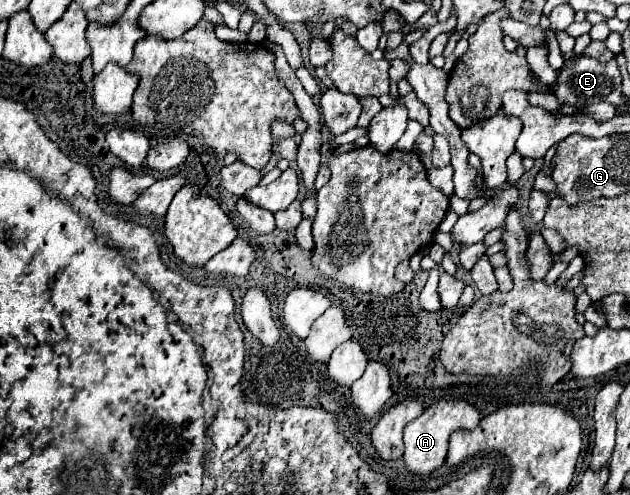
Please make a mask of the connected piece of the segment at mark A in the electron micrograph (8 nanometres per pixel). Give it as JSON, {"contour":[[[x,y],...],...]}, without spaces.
{"contour":[[[439,399],[433,401],[417,419],[413,419],[411,423],[407,423],[405,427],[405,463],[407,469],[411,473],[431,473],[435,469],[439,469],[445,463],[445,455],[447,455],[447,443],[449,443],[449,435],[455,429],[471,429],[477,427],[481,419],[481,413],[477,407],[473,407],[467,399]]]}

